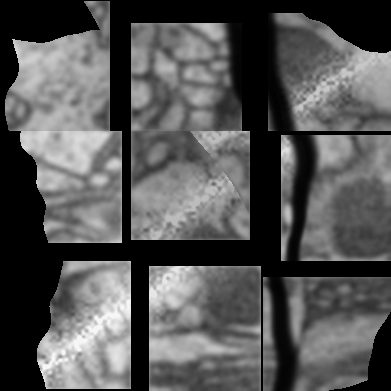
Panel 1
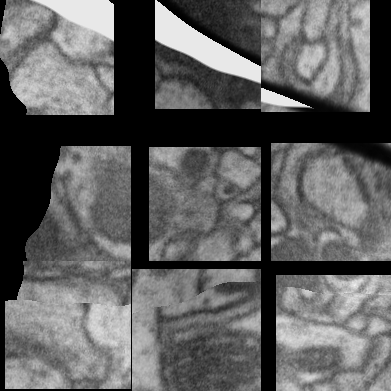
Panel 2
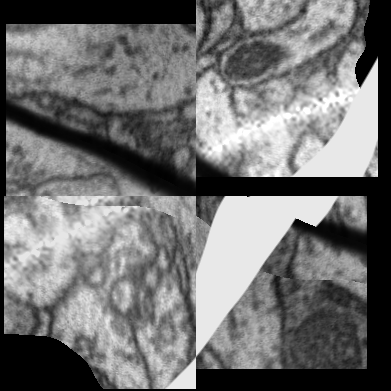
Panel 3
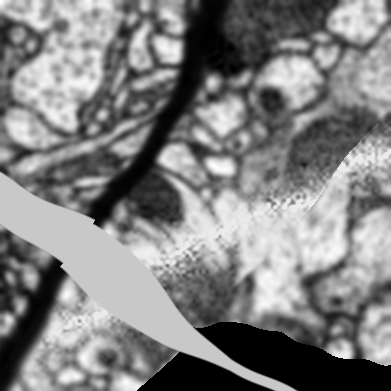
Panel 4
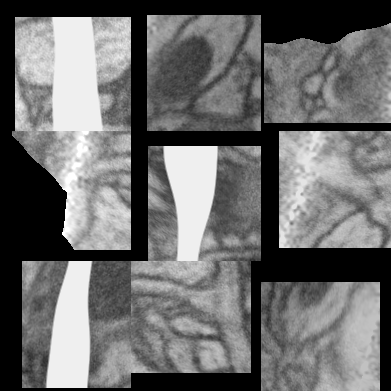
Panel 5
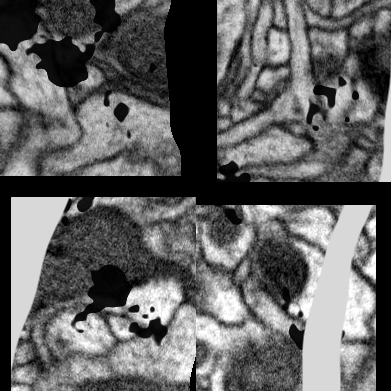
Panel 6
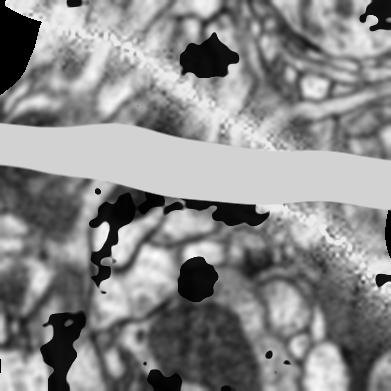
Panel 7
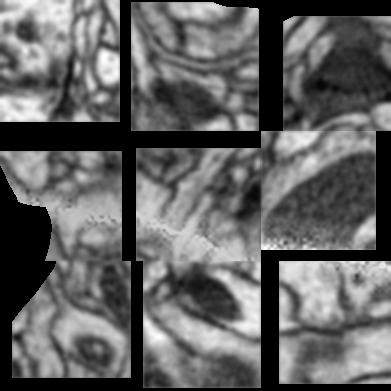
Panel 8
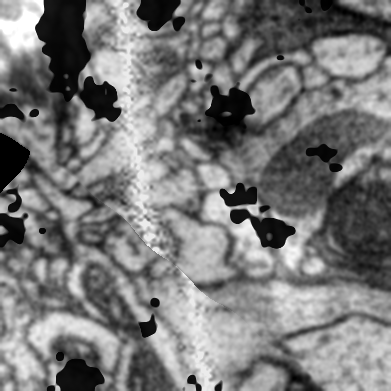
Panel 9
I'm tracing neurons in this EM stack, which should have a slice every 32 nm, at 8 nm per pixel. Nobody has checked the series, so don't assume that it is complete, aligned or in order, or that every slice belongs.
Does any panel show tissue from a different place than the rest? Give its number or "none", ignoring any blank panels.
3

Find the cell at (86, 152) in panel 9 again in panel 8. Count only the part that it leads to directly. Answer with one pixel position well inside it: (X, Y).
(84, 180)

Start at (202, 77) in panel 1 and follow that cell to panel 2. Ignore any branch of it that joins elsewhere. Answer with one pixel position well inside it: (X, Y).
(264, 29)

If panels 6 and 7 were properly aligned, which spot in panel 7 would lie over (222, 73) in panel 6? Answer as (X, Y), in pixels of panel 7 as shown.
(294, 29)

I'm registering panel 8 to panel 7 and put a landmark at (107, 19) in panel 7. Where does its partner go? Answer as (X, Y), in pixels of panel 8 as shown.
(80, 281)

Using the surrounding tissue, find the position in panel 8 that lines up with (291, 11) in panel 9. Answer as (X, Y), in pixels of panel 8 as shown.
(350, 82)

